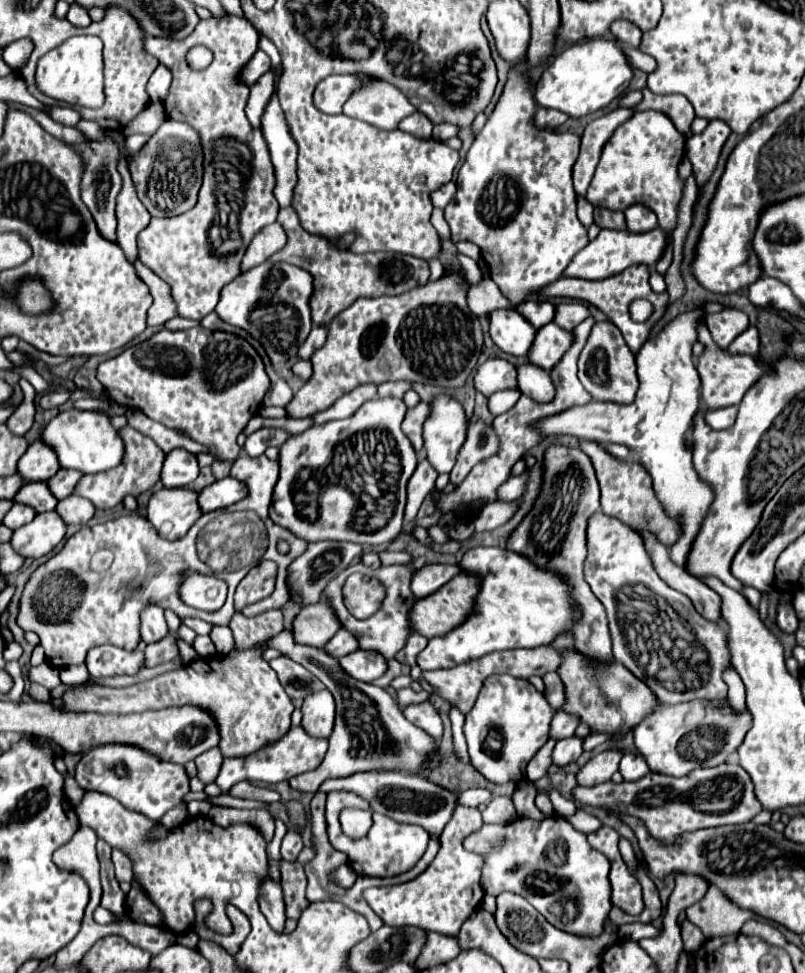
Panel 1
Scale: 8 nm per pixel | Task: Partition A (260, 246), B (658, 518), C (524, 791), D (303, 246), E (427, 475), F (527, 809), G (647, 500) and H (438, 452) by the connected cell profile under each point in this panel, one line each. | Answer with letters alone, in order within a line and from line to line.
A
B G
C F
D
E
H

